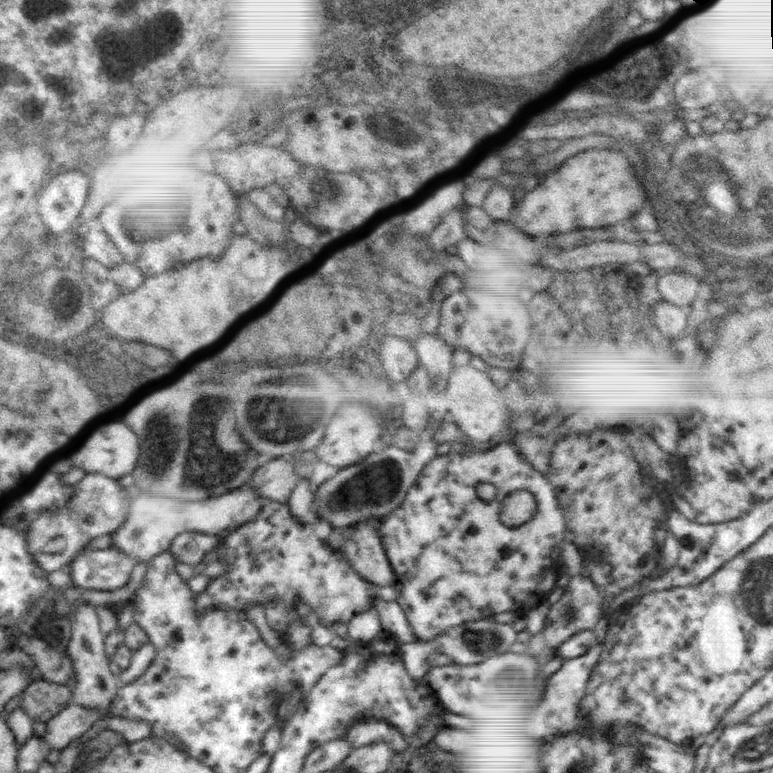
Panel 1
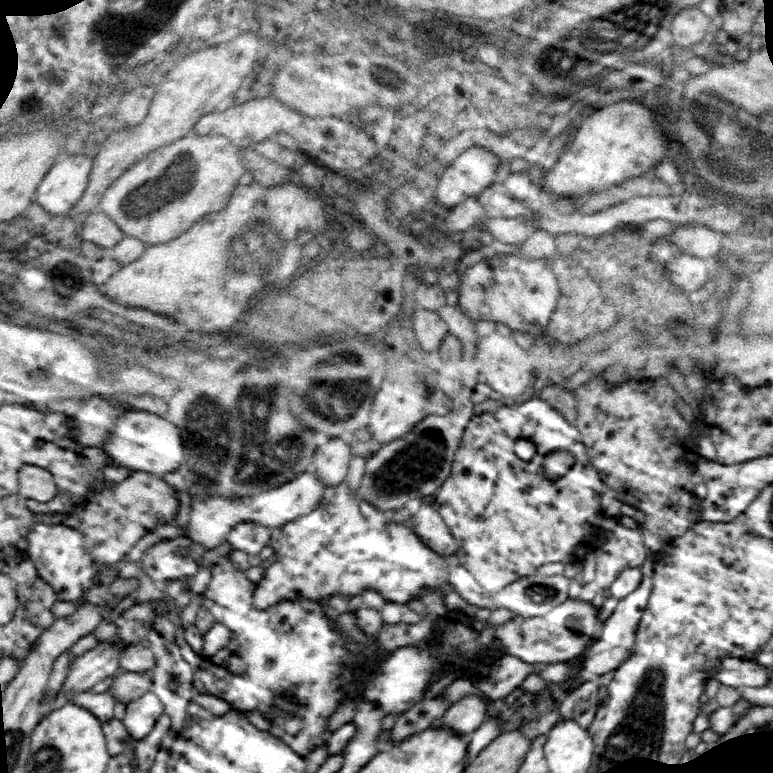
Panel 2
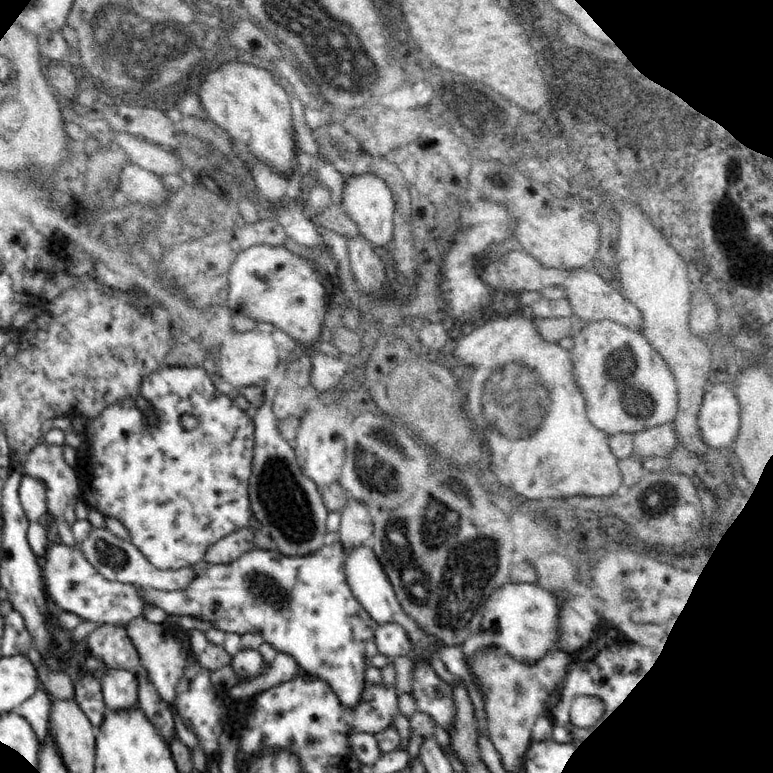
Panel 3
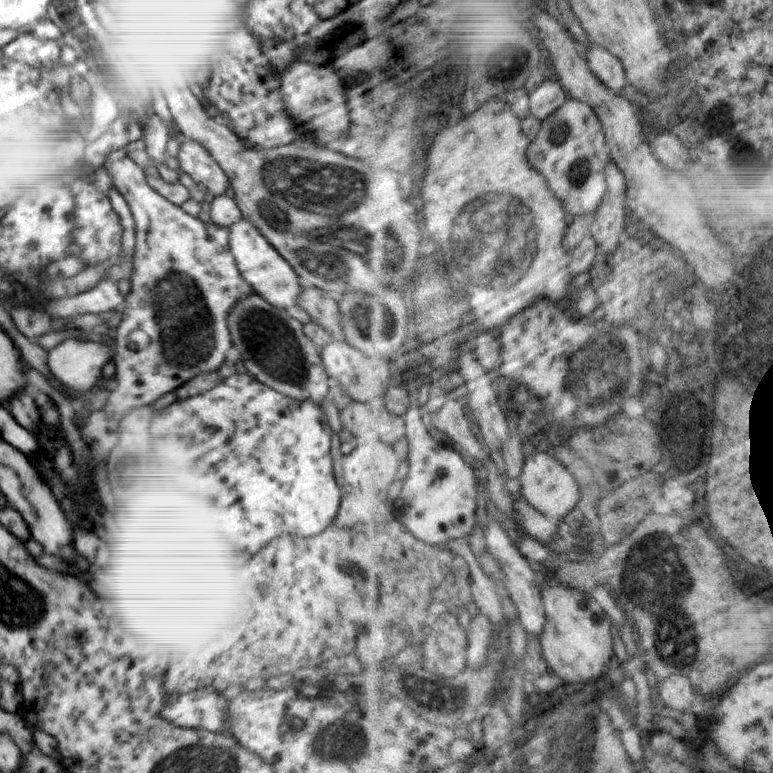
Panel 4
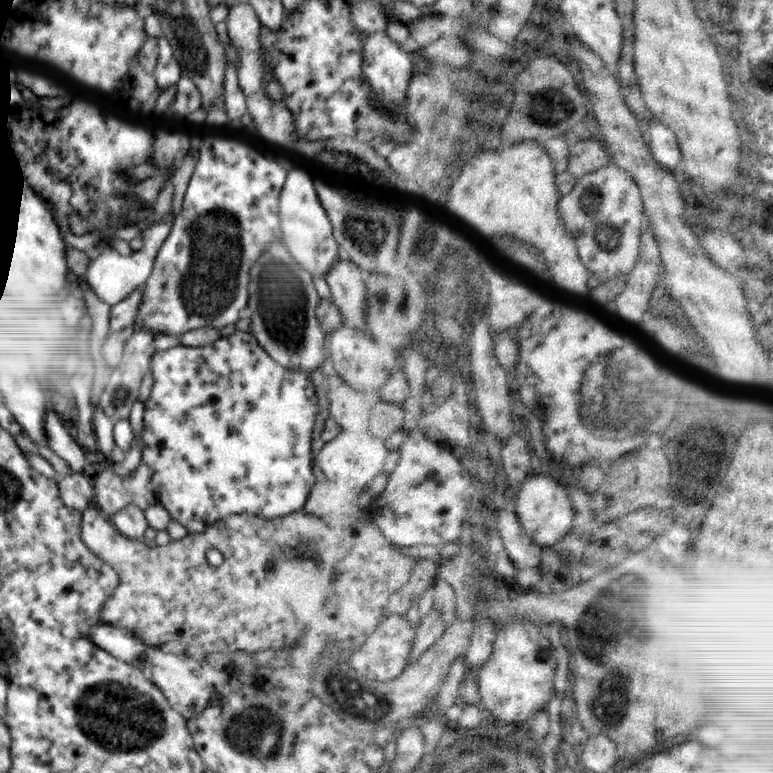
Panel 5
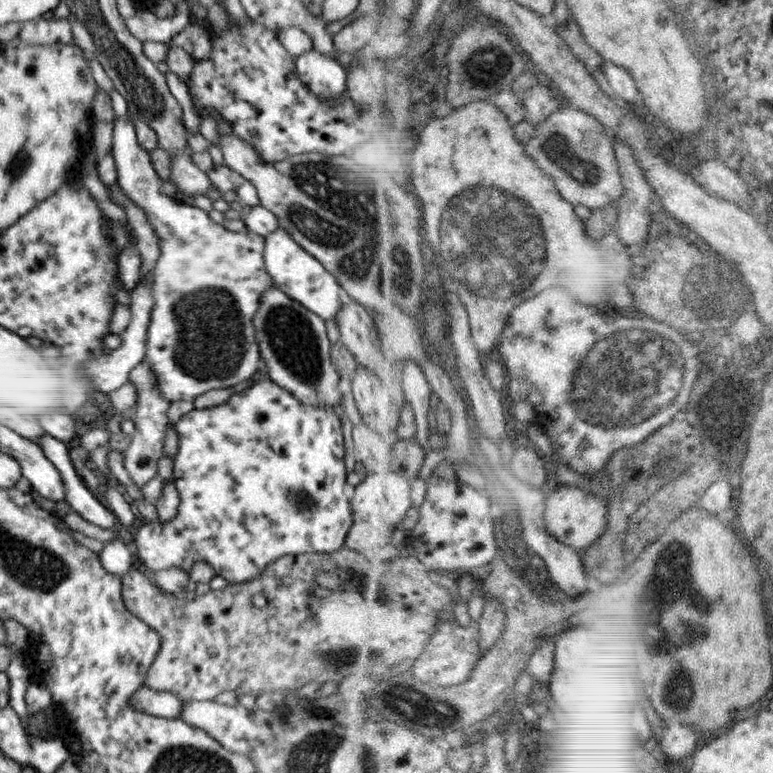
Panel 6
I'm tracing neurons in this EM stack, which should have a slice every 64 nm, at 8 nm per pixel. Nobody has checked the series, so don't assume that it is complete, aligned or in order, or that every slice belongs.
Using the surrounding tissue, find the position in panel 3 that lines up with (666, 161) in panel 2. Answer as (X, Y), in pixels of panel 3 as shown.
(199, 103)

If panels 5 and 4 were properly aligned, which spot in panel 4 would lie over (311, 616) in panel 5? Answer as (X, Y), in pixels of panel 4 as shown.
(368, 622)

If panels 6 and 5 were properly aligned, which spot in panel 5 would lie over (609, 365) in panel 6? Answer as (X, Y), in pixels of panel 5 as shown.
(605, 375)

